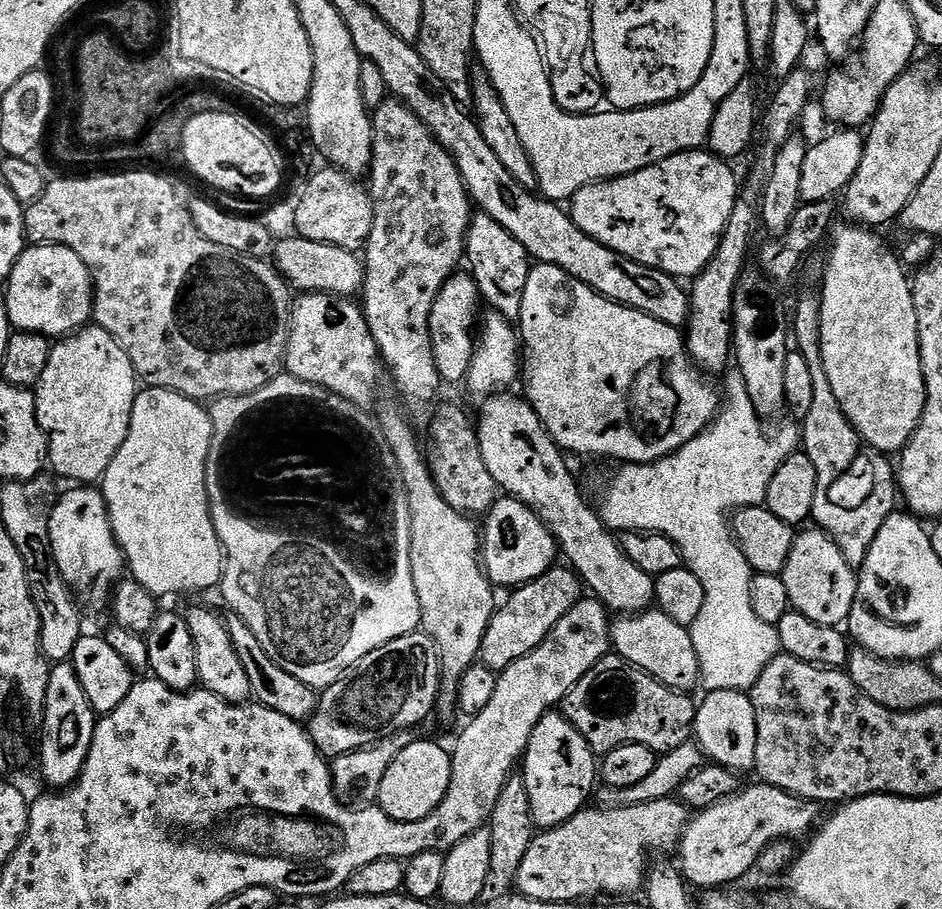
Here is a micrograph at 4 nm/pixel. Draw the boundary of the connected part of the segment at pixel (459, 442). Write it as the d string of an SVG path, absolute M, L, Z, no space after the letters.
M456 408L449 416L440 416L432 424L432 460L430 471L436 481L440 497L455 512L463 512L472 518L483 517L496 505L498 489L486 462L482 462L480 440L476 436L477 425L468 421L462 409Z

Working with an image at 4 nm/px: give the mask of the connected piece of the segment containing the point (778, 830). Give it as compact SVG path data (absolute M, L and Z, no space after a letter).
M756 782L753 788L741 787L730 798L697 811L684 825L678 868L696 890L720 890L735 885L732 884L735 880L755 869L756 860L770 842L787 839L796 842L799 836L807 837L817 827L820 812L821 805L816 801L803 800L763 782Z

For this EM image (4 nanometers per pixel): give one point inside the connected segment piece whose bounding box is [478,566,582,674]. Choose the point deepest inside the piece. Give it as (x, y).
(516, 629)

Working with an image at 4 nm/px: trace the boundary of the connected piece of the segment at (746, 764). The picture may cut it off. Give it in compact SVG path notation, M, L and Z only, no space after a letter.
M714 690L699 701L696 710L695 743L699 744L705 757L713 764L732 768L738 774L754 765L756 745L756 715L748 692L738 690Z

